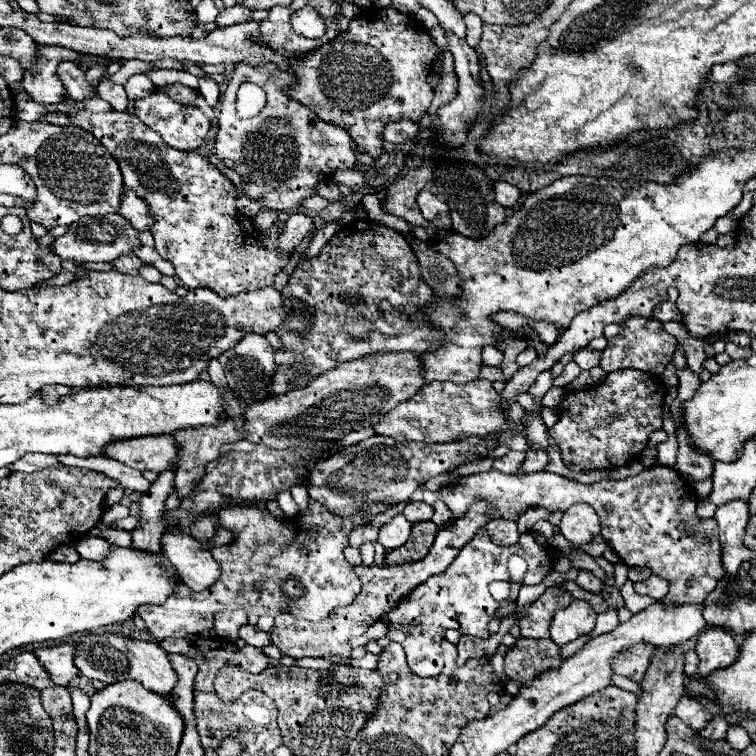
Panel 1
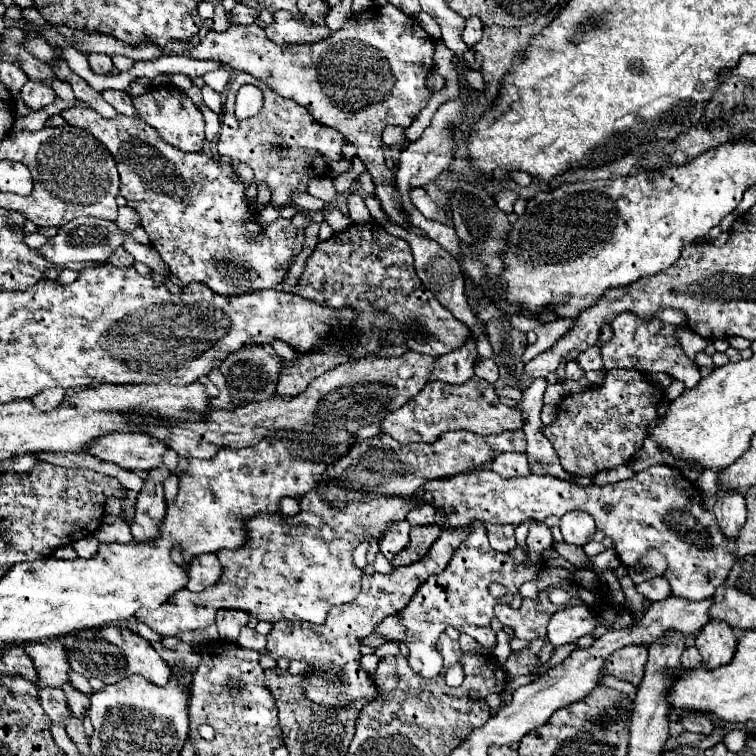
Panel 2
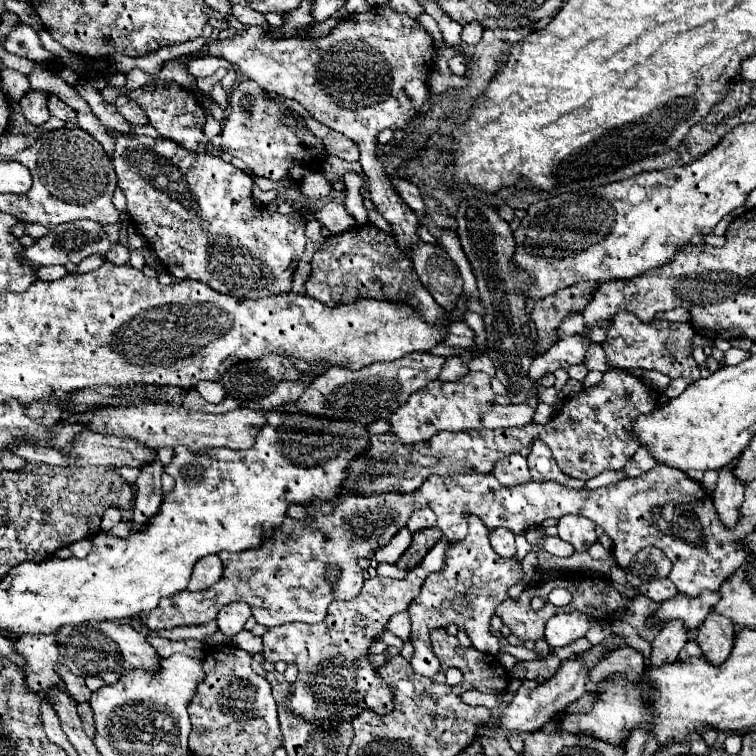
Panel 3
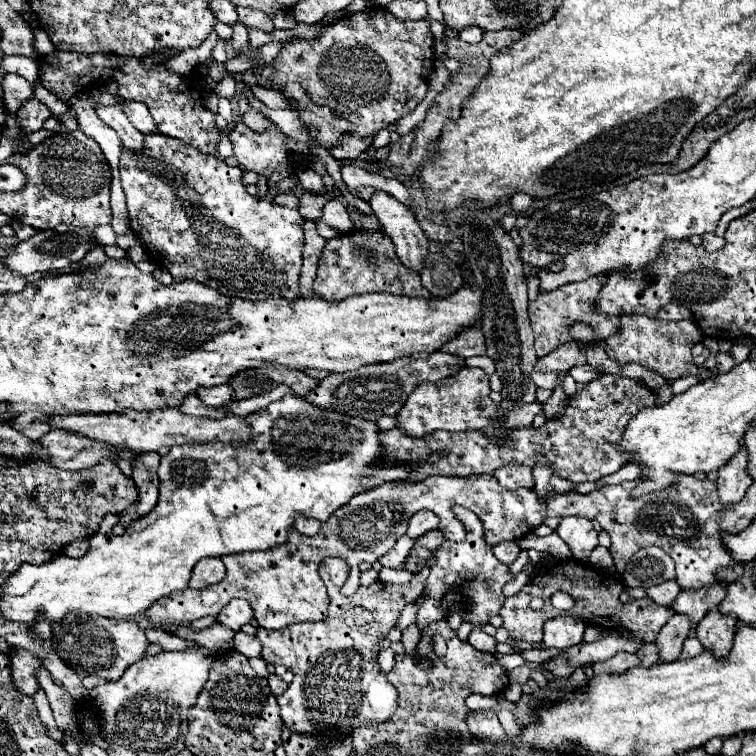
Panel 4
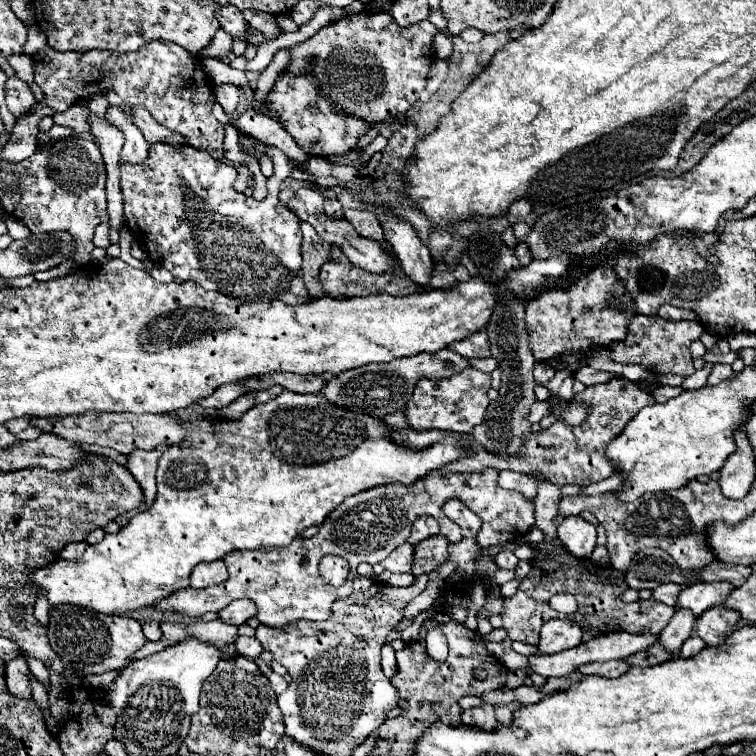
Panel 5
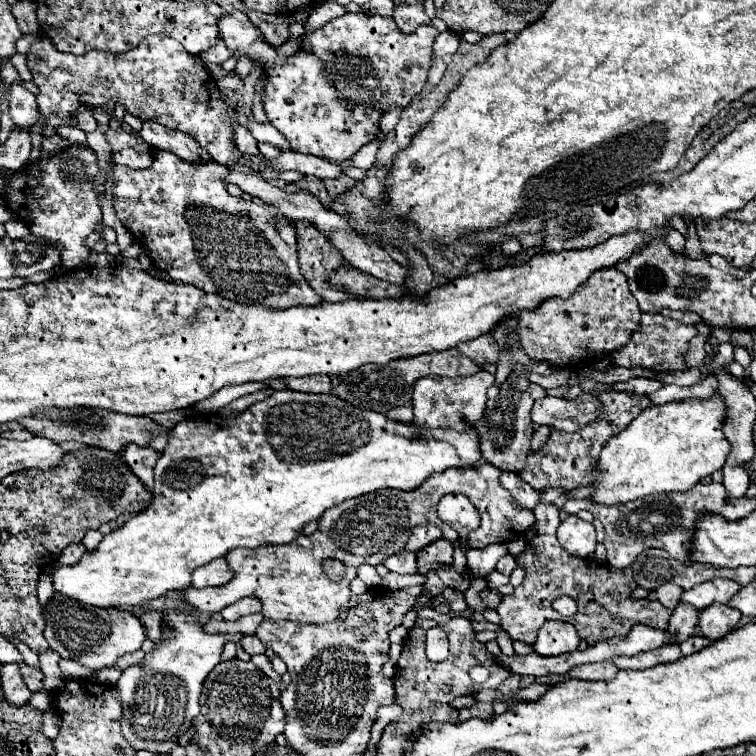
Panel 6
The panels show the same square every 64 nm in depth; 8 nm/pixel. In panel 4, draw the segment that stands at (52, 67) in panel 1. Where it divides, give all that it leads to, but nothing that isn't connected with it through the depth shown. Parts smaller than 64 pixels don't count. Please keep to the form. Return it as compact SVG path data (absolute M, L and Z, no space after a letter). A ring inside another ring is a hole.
M32 98L32 100L24 102L22 108L20 108L20 112L18 112L18 126L22 130L20 136L28 136L28 134L40 130L42 124L44 124L44 120L52 116L55 115L40 100Z

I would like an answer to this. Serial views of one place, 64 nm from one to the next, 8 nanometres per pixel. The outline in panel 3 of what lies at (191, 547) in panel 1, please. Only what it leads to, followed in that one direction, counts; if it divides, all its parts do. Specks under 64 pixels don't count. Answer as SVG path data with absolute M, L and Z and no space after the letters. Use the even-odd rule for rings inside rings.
M204 556L194 564L188 590L204 590L218 582L222 576L222 562L218 556Z

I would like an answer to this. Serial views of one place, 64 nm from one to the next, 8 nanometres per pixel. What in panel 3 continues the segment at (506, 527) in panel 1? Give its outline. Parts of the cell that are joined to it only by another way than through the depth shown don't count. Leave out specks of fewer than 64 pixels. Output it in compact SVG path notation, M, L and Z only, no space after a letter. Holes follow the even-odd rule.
M496 528L494 532L490 532L490 544L492 544L492 550L502 558L512 558L516 554L514 534L506 528Z

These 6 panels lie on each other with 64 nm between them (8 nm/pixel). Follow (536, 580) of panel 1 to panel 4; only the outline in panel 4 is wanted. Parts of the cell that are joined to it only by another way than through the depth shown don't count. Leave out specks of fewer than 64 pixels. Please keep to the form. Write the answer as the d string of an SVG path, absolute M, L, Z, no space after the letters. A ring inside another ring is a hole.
M452 508L454 516L464 524L466 532L466 540L456 544L456 542L444 542L442 548L436 554L436 564L430 568L430 578L426 582L426 590L424 594L416 600L418 604L418 626L420 630L430 624L430 622L438 622L438 620L446 620L452 612L452 608L462 608L462 600L466 600L466 608L468 610L454 610L458 614L464 616L466 622L472 622L474 630L470 632L470 644L474 648L478 648L480 652L490 652L494 654L494 646L496 640L488 634L482 632L482 626L490 620L490 616L496 616L504 604L504 594L502 588L504 584L514 578L514 574L508 572L508 566L502 564L494 554L492 554L492 546L488 546L484 542L484 528L480 524L480 518L474 512L468 512L468 508Z

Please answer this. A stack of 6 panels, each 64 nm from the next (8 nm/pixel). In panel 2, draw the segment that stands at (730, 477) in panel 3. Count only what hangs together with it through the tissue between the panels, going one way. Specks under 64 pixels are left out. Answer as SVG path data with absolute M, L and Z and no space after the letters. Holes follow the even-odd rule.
M724 492L724 496L718 494L714 504L714 514L718 518L718 524L722 532L728 538L736 538L742 524L746 522L746 500L738 492Z

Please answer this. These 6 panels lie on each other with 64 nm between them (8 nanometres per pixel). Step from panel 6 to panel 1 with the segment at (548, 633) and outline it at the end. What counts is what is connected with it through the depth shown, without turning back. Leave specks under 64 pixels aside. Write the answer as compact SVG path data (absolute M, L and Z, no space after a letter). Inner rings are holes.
M574 600L570 606L558 610L550 624L550 638L564 646L582 634L590 634L596 624L596 612L584 600Z

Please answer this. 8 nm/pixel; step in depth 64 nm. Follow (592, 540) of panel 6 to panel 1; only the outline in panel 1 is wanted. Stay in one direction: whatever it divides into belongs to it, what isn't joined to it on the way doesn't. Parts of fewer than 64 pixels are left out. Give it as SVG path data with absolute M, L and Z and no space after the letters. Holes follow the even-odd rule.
M574 504L564 512L560 532L574 546L592 542L592 538L600 534L598 514L588 504Z

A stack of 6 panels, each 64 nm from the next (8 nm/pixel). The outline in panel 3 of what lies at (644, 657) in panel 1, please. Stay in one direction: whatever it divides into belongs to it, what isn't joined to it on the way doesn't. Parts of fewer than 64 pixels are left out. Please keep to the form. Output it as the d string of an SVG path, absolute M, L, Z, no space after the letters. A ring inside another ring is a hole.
M622 646L614 652L610 652L604 660L600 660L600 664L596 664L596 668L592 668L590 672L590 682L598 682L602 678L606 678L612 672L626 672L632 680L638 678L642 672L646 670L644 666L644 656L630 648L630 646Z

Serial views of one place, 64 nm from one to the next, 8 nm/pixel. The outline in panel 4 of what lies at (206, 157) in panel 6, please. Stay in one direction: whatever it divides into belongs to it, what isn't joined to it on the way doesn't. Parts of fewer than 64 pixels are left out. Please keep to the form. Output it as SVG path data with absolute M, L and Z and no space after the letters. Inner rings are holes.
M122 102L120 106L122 106L124 114L128 116L128 120L130 120L142 134L158 132L158 128L156 128L156 124L154 124L154 120L152 120L152 116L150 116L146 104L142 104L142 102Z

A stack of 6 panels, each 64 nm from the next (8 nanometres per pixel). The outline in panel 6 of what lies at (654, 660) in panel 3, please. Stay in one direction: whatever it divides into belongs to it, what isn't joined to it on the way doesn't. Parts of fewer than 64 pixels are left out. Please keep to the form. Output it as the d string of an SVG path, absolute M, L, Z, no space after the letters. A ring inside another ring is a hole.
M678 604L672 612L670 624L668 624L668 632L676 638L676 642L690 638L696 632L698 626L698 614L696 608L692 608L692 604Z

